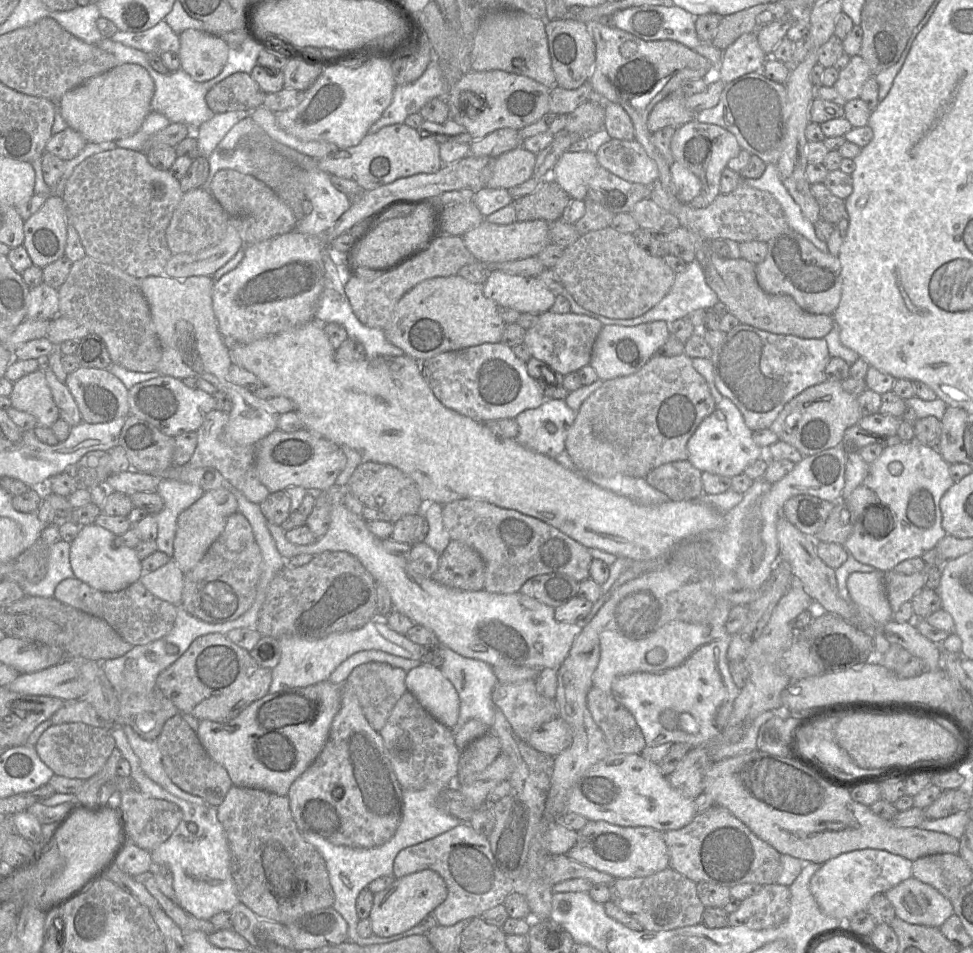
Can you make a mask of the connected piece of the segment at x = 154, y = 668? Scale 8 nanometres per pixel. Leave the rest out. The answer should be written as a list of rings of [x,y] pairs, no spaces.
[[[168,634],[152,643],[133,646],[124,656],[102,662],[113,688],[152,693],[158,675],[179,659],[178,645],[166,644]]]

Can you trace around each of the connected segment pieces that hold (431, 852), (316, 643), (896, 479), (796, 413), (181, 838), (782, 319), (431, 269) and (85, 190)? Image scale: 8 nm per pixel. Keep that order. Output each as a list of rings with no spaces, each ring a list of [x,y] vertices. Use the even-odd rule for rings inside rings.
[[[462,823],[439,836],[402,849],[394,860],[393,875],[401,878],[424,869],[438,873],[447,886],[447,898],[431,912],[441,926],[481,917],[488,909],[503,904],[506,897],[516,890],[516,881],[498,869],[489,837],[478,834],[469,823]]]
[[[375,619],[363,627],[332,633],[320,639],[305,639],[301,637],[284,636],[278,638],[281,657],[272,671],[272,680],[268,692],[289,690],[298,687],[308,687],[329,679],[332,672],[350,656],[365,650],[380,650],[392,655],[412,660],[421,660],[421,654],[413,655],[410,651],[385,639],[375,627]]]
[[[918,442],[897,443],[883,448],[881,455],[869,465],[869,472],[863,482],[844,502],[850,511],[853,529],[844,543],[844,548],[854,558],[883,573],[891,571],[899,563],[920,558],[936,547],[947,534],[942,527],[940,500],[952,487],[954,481],[949,473],[950,464],[935,448]]]
[[[825,380],[788,402],[769,429],[805,457],[841,445],[845,431],[861,418],[857,397],[845,391],[841,381]]]
[[[122,726],[109,727],[107,729],[115,741],[115,748],[121,753],[121,758],[130,765],[130,778],[134,781],[138,791],[148,797],[165,800],[176,805],[181,812],[181,821],[172,835],[158,847],[150,851],[153,866],[167,866],[173,874],[173,889],[178,905],[187,913],[200,920],[209,920],[220,912],[230,912],[240,902],[236,885],[231,873],[230,851],[224,829],[217,819],[217,809],[206,803],[197,805],[177,798],[153,782],[142,770],[139,758],[133,752]]]
[[[709,248],[707,251],[697,249],[695,259],[701,264],[709,287],[741,324],[748,324],[775,334],[793,335],[805,339],[824,338],[831,332],[834,326],[831,315],[809,313],[803,310],[790,295],[769,294],[763,291],[757,283],[755,264],[752,262],[744,258],[720,257]]]
[[[439,235],[431,245],[398,269],[373,279],[352,277],[345,284],[345,294],[357,318],[366,326],[385,329],[398,301],[420,282],[457,275],[461,267],[478,262],[467,249],[462,236]]]
[[[117,147],[91,155],[79,163],[66,182],[62,199],[67,224],[70,222],[74,226],[86,255],[142,279],[163,275],[172,255],[166,241],[166,230],[183,194],[180,181],[169,170],[151,166],[146,153]]]

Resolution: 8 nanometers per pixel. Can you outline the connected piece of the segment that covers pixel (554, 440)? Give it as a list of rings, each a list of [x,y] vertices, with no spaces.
[[[546,399],[535,409],[528,409],[515,417],[519,426],[516,440],[524,447],[551,458],[565,451],[567,434],[576,412],[565,400]]]

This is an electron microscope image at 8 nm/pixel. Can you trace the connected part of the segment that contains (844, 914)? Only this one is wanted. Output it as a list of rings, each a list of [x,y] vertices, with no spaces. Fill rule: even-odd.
[[[861,849],[842,853],[821,865],[810,880],[810,891],[820,909],[827,915],[848,921],[860,911],[866,911],[871,898],[878,893],[885,893],[900,882],[912,877],[913,861],[885,850]]]

